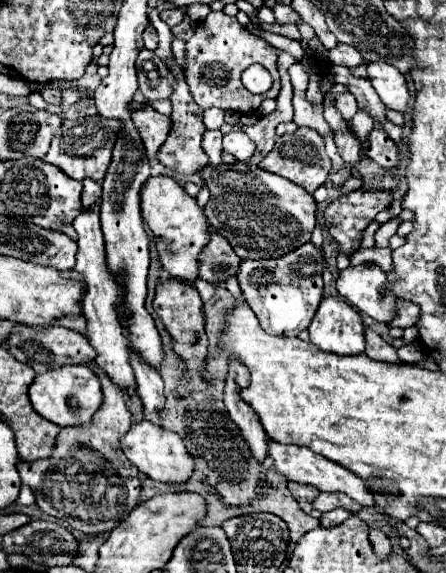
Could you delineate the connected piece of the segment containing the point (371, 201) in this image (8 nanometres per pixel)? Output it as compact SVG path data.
M380 189L380 191L354 191L348 195L342 195L338 199L334 199L332 203L328 203L328 207L324 209L324 221L326 227L330 231L330 235L336 239L338 249L346 255L352 255L360 249L362 243L362 233L364 229L372 223L372 219L380 213L386 211L392 203L392 191Z

